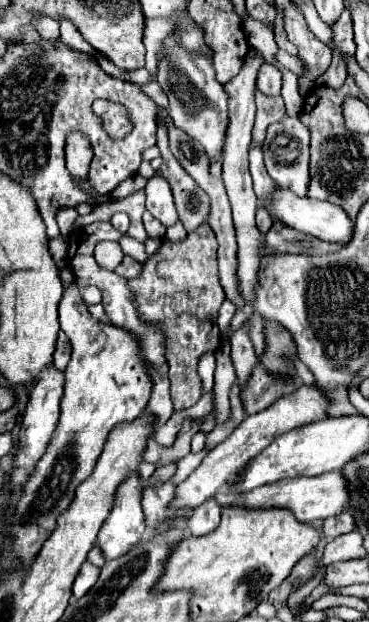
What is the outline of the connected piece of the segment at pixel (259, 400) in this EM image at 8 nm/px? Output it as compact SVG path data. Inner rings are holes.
M255 366L247 384L241 388L239 398L243 402L245 414L255 414L255 412L271 406L271 402L275 402L277 398L295 392L295 388L297 388L295 382L291 382L291 384L275 382L275 378L271 378L263 368Z

